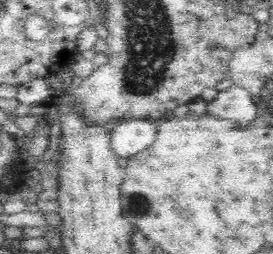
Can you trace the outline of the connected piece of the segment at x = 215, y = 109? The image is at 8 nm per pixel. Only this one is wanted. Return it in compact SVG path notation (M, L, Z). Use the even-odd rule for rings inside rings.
M233 83L228 89L219 91L217 96L207 103L206 111L215 117L233 119L247 123L257 116L257 102L251 92L242 85Z

